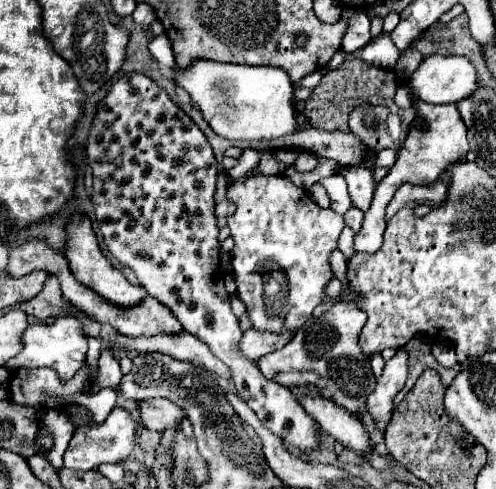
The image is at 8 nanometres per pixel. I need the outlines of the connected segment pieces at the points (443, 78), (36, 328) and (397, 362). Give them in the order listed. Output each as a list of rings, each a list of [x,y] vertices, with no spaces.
[[[432,55],[422,59],[418,69],[406,79],[406,87],[412,97],[434,103],[434,105],[444,105],[444,103],[458,103],[460,99],[468,97],[472,91],[476,91],[478,81],[476,81],[476,71],[468,59],[460,57],[444,57],[444,55]]]
[[[66,309],[64,313],[60,313],[54,325],[44,325],[44,323],[30,325],[28,331],[24,333],[24,351],[20,351],[20,355],[16,355],[16,359],[12,359],[12,363],[8,363],[6,369],[50,367],[58,373],[60,381],[68,381],[78,373],[78,369],[82,369],[86,361],[86,353],[88,353],[86,343],[88,343],[88,335],[84,333],[84,323]]]
[[[398,349],[398,353],[390,361],[386,361],[382,375],[376,379],[374,391],[366,399],[366,409],[382,433],[386,431],[392,419],[394,397],[398,391],[402,391],[406,377],[408,377],[408,353],[404,349]]]

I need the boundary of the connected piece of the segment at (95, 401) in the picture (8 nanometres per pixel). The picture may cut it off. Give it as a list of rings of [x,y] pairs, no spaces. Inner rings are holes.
[[[106,387],[98,395],[78,393],[74,397],[74,401],[78,401],[78,405],[88,407],[94,413],[94,421],[96,423],[102,423],[108,417],[108,413],[112,411],[112,407],[116,405],[116,397],[118,397],[118,393],[114,389],[110,389],[110,387]]]

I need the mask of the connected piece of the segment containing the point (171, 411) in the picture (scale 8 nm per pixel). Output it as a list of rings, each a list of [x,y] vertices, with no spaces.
[[[146,399],[136,401],[134,409],[138,411],[138,421],[152,431],[164,431],[178,427],[178,423],[184,419],[184,411],[174,405],[168,399]]]

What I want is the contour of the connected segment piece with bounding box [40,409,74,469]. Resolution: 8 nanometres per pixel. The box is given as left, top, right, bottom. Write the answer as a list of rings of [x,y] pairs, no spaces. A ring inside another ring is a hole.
[[[48,409],[42,419],[40,419],[40,427],[46,427],[54,433],[54,449],[50,453],[42,453],[56,469],[62,467],[62,455],[68,447],[68,441],[74,433],[74,425],[68,419],[68,413],[64,409]]]

